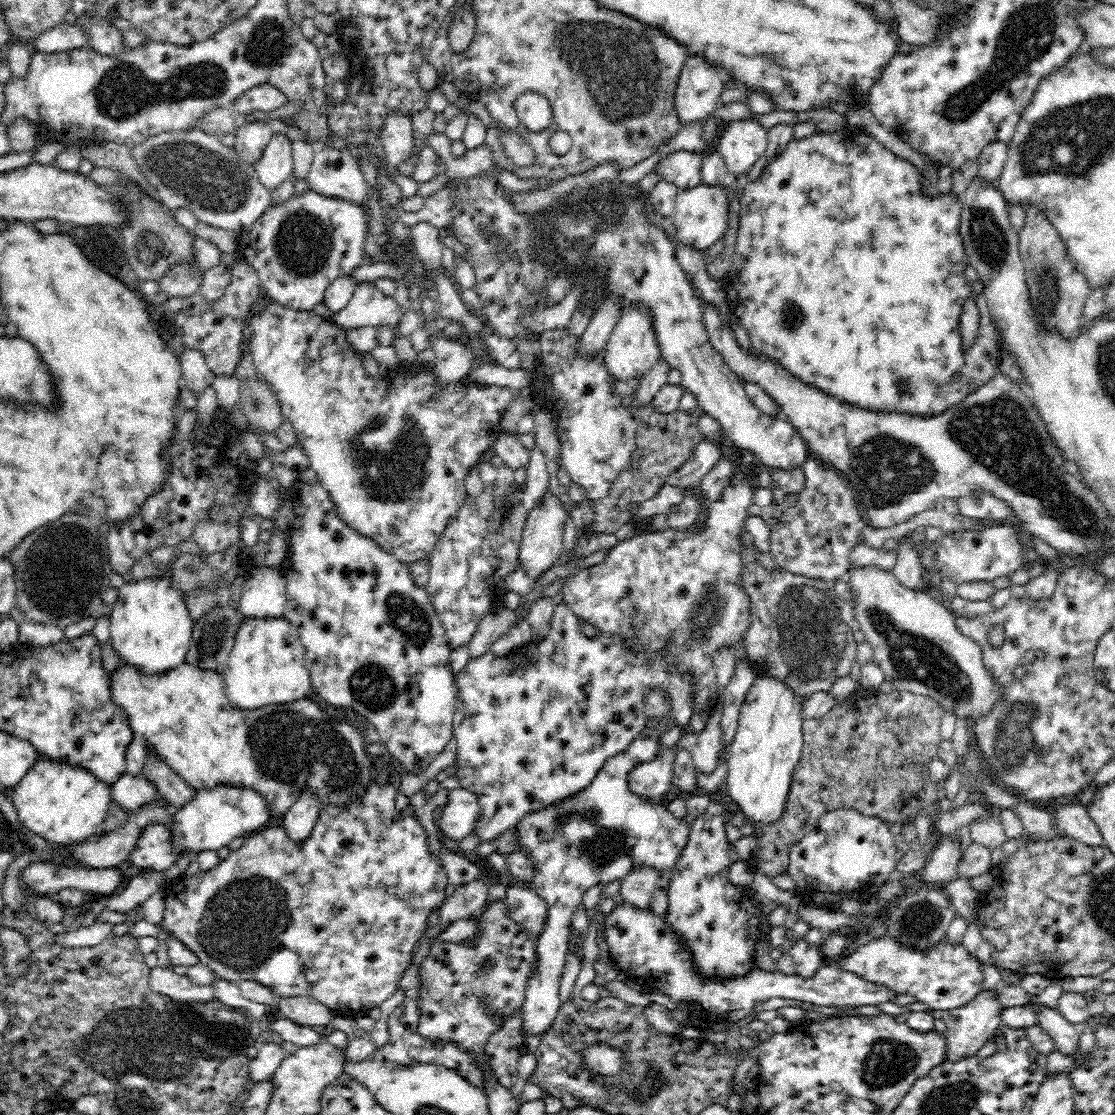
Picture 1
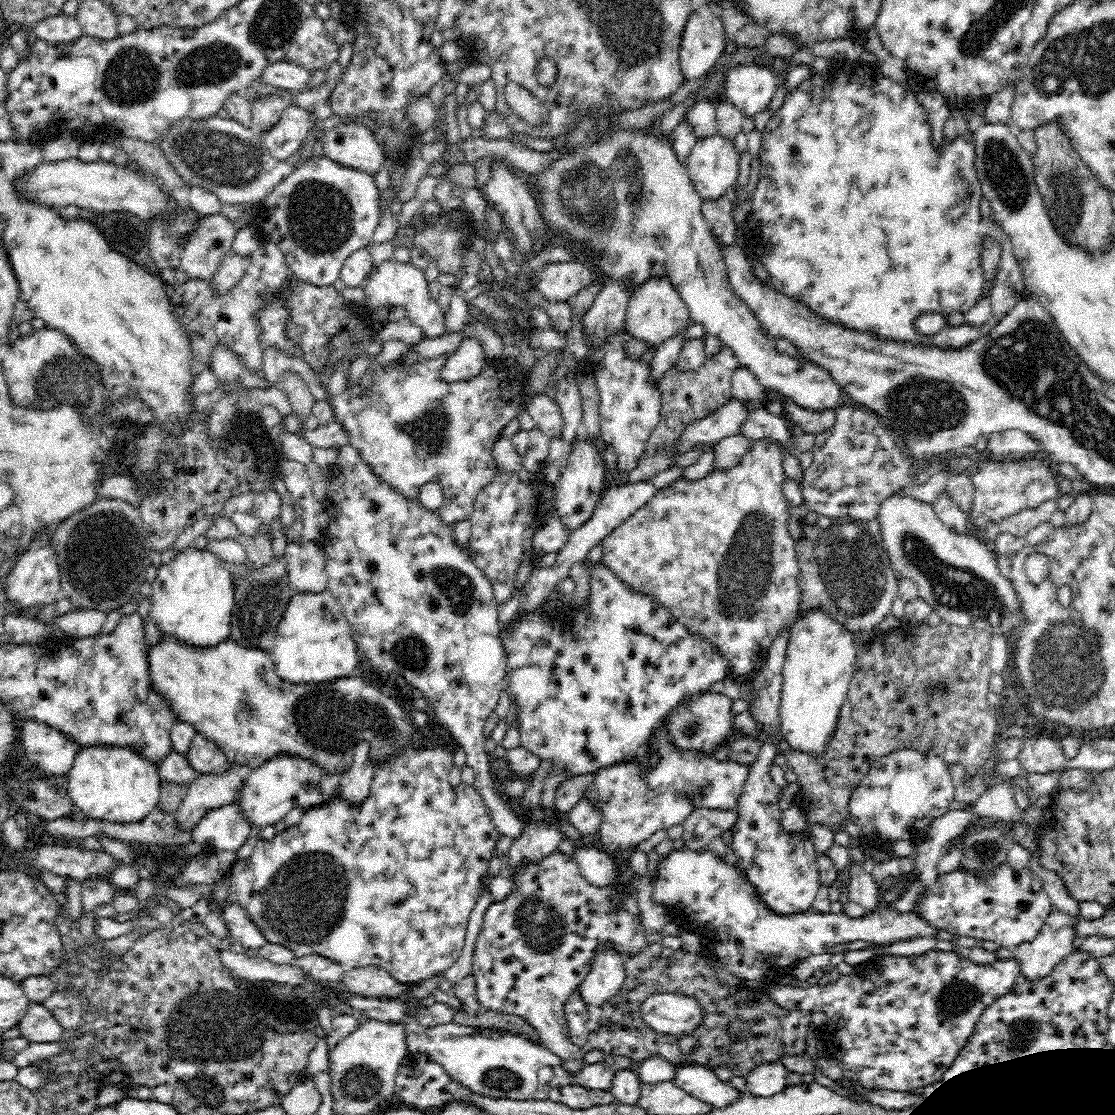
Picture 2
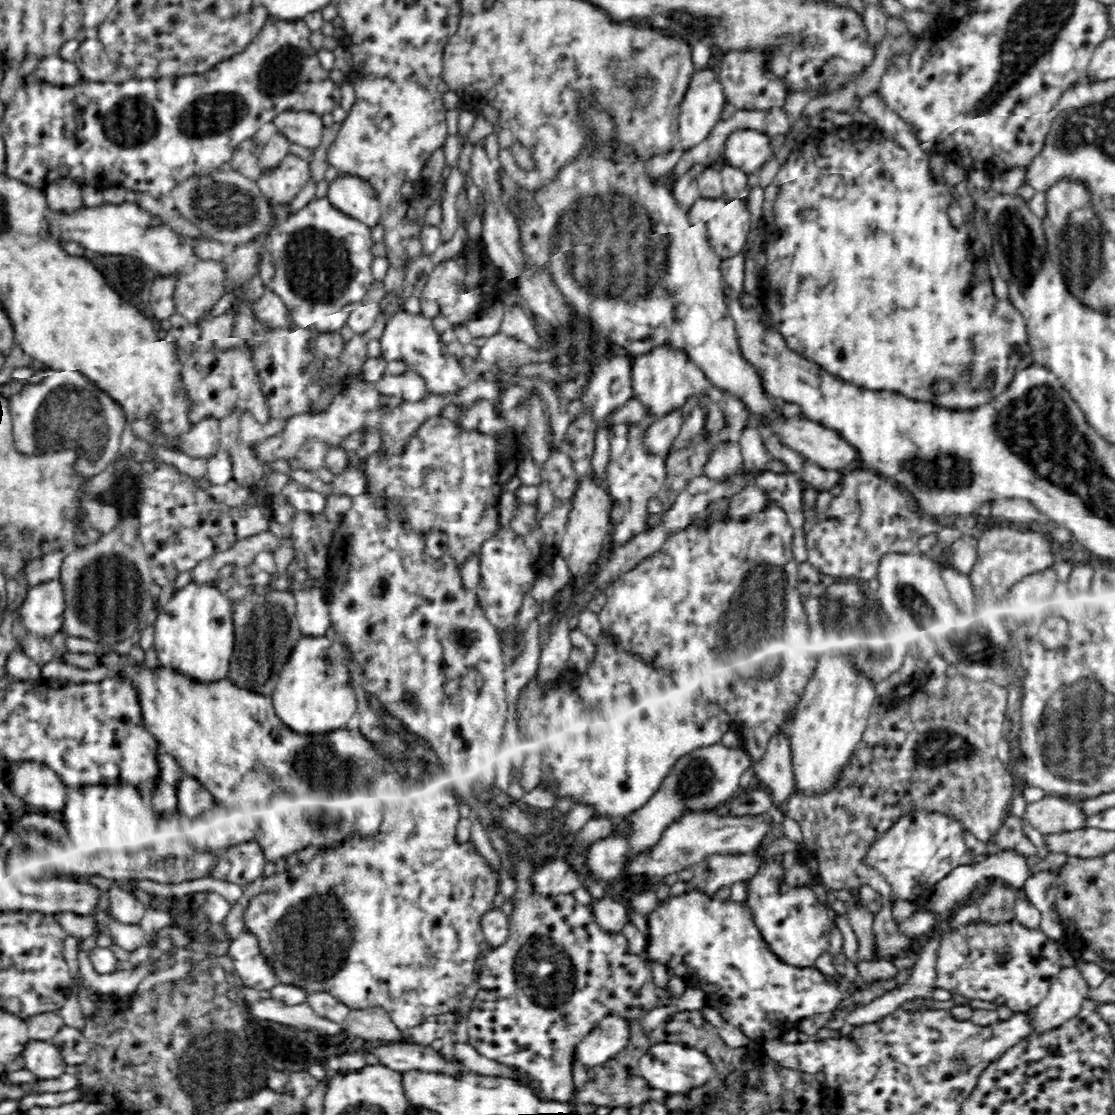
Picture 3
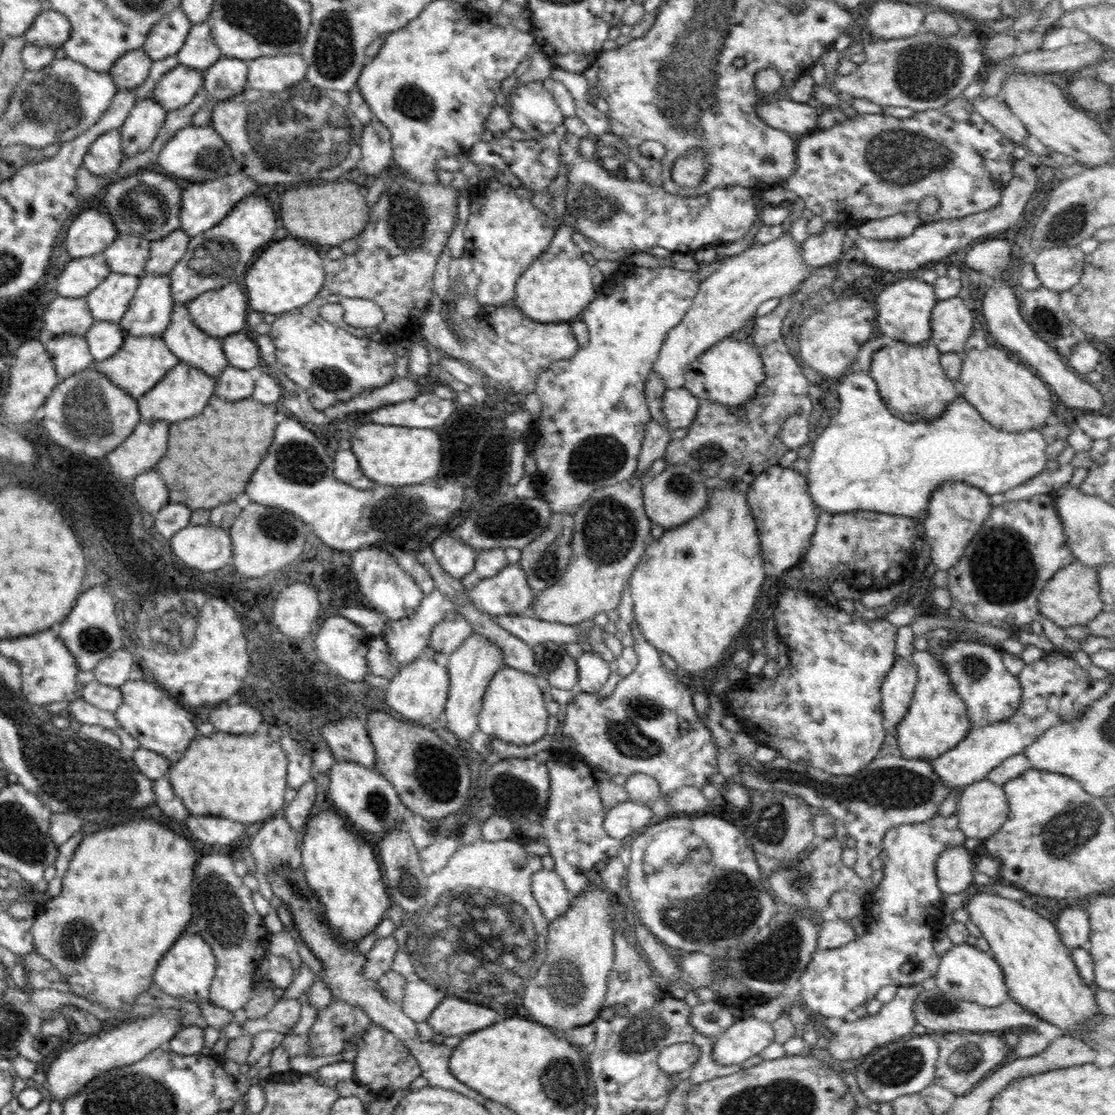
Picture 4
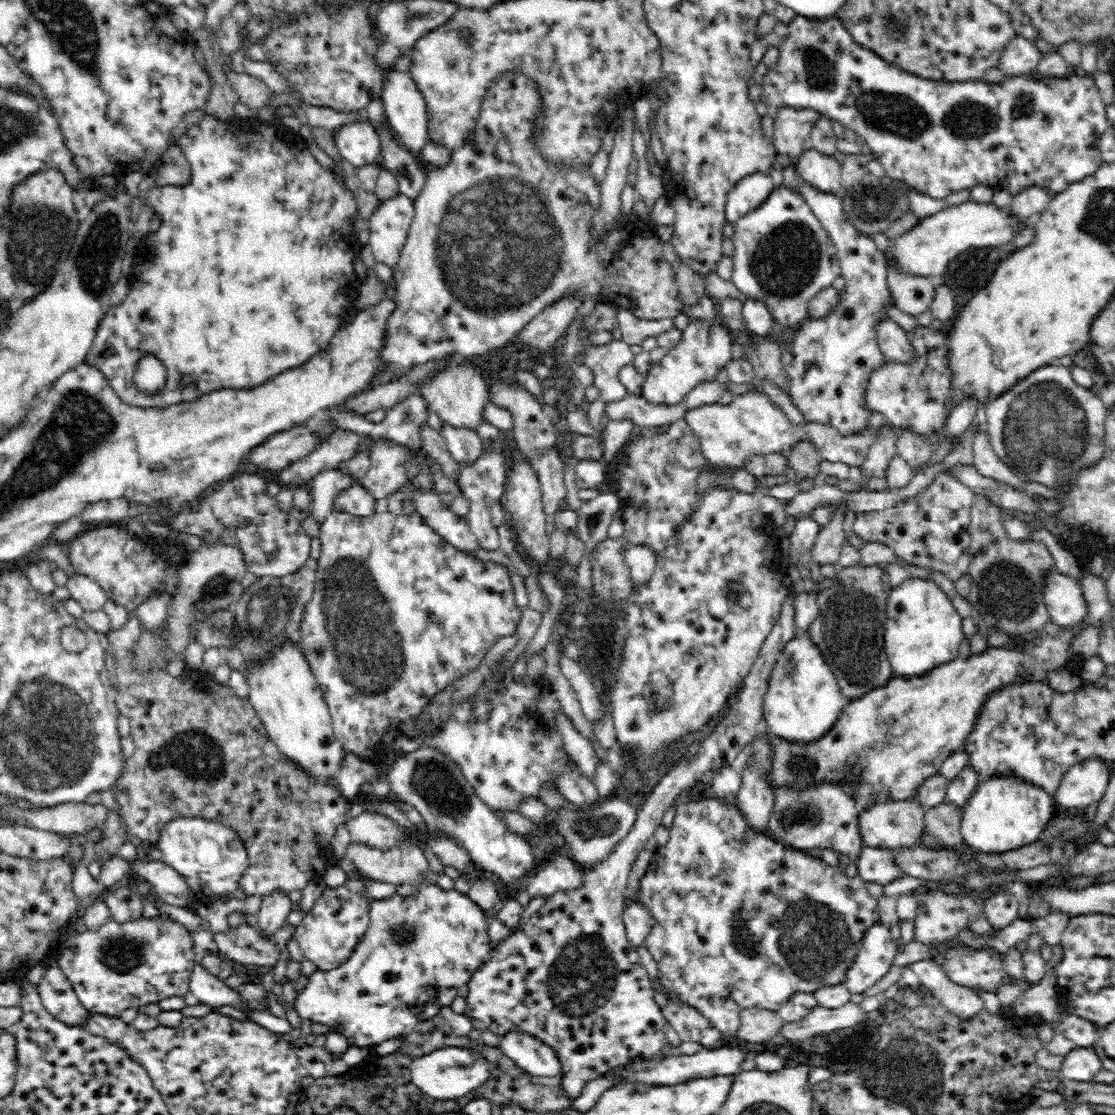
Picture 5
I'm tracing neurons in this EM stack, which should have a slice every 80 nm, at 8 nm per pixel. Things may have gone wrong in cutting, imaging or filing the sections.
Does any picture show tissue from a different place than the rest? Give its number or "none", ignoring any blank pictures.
4

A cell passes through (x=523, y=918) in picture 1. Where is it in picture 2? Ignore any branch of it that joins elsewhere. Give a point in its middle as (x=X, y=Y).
(x=599, y=867)

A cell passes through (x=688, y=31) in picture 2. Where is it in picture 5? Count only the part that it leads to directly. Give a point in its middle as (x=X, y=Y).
(x=405, y=110)

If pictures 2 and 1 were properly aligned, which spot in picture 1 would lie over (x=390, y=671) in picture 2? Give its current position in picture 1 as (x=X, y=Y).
(x=343, y=701)

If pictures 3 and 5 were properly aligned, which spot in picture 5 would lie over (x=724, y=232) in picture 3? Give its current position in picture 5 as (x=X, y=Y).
(x=391, y=232)

